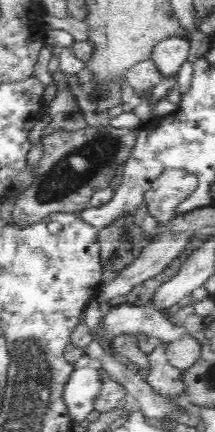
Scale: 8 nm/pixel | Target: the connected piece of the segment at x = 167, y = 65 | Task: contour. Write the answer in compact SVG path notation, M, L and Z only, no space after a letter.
M187 38L163 39L155 46L152 46L150 59L153 61L160 80L173 80L177 78L181 66L187 62L189 52L189 42Z

